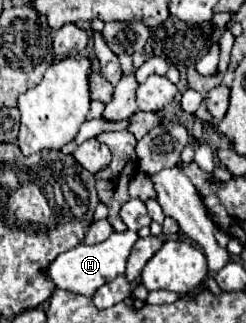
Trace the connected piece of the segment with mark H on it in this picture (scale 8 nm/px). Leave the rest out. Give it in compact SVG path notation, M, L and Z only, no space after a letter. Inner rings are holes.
M125 231L125 233L111 233L111 237L103 243L97 245L79 245L73 247L65 253L61 253L45 271L49 275L49 279L55 283L55 287L59 289L67 289L73 293L83 293L93 297L93 293L103 285L109 283L111 279L115 279L117 275L123 275L127 269L127 259L131 255L131 247L135 245L135 241L139 239L137 233L133 231Z

